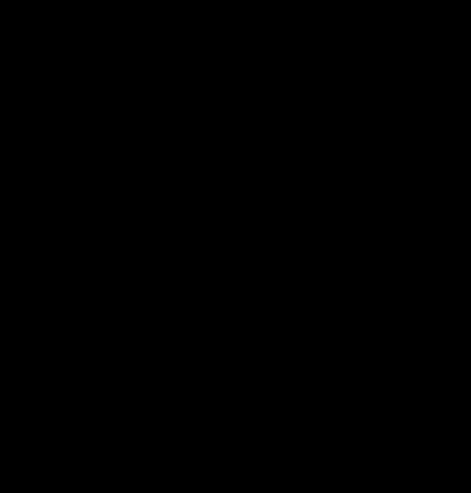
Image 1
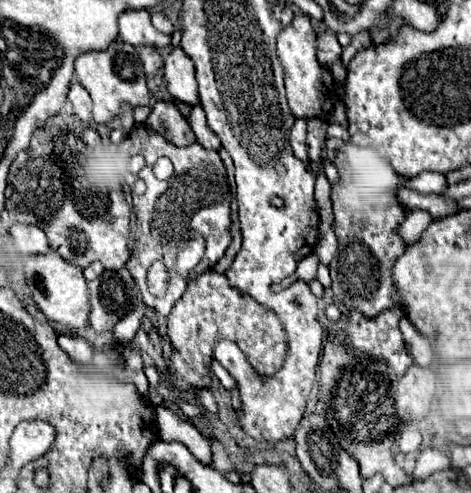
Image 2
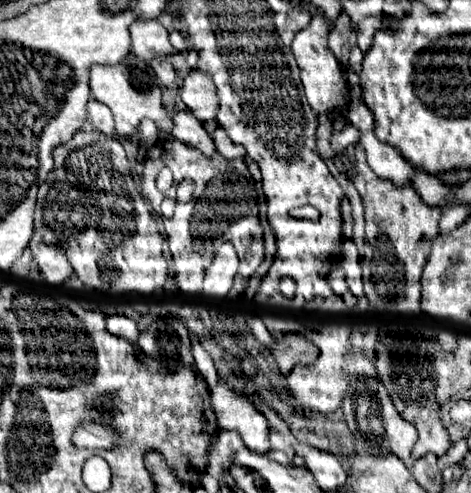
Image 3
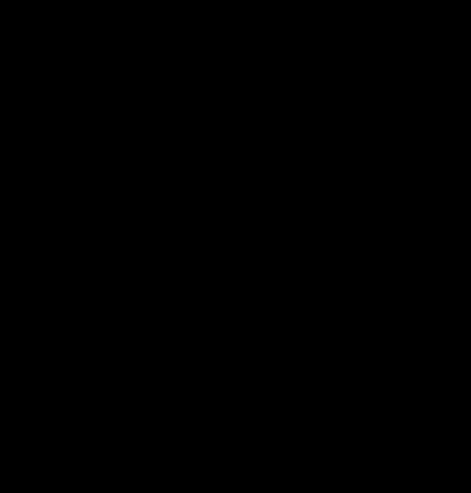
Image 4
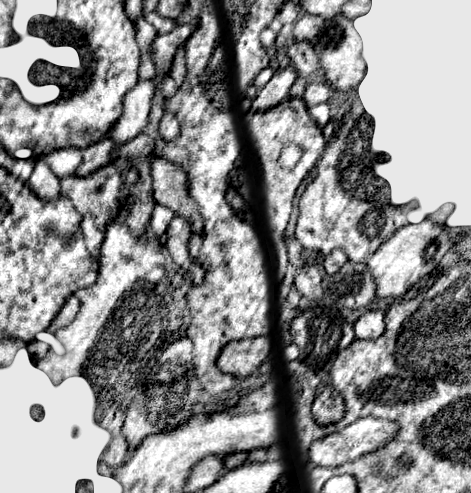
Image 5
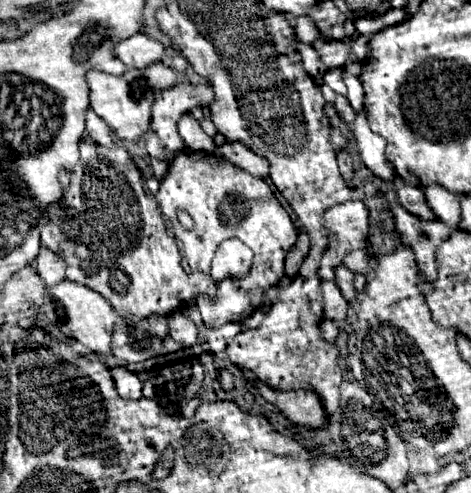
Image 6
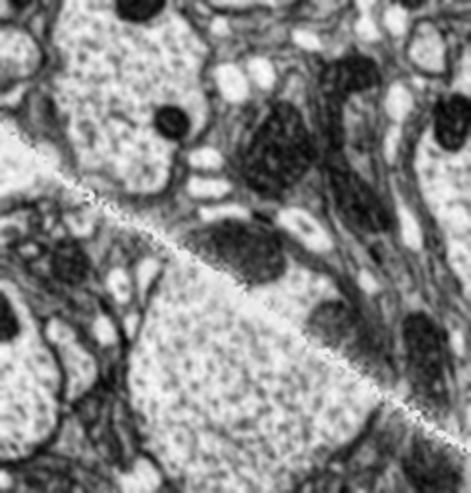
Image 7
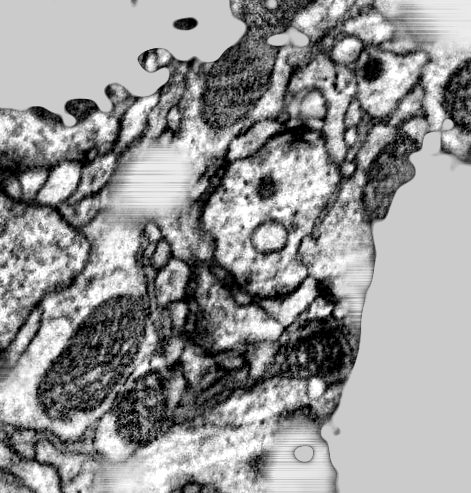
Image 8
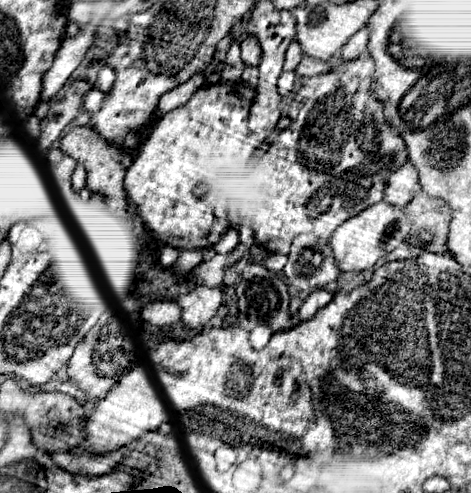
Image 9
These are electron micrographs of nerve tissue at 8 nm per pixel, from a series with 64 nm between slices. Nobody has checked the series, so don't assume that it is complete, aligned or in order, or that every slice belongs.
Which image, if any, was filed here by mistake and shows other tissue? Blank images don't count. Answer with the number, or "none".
7

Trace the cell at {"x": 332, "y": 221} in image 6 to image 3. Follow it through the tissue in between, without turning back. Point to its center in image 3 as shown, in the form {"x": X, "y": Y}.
{"x": 347, "y": 223}

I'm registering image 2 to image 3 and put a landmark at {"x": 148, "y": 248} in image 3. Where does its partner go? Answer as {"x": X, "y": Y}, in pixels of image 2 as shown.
{"x": 120, "y": 225}

